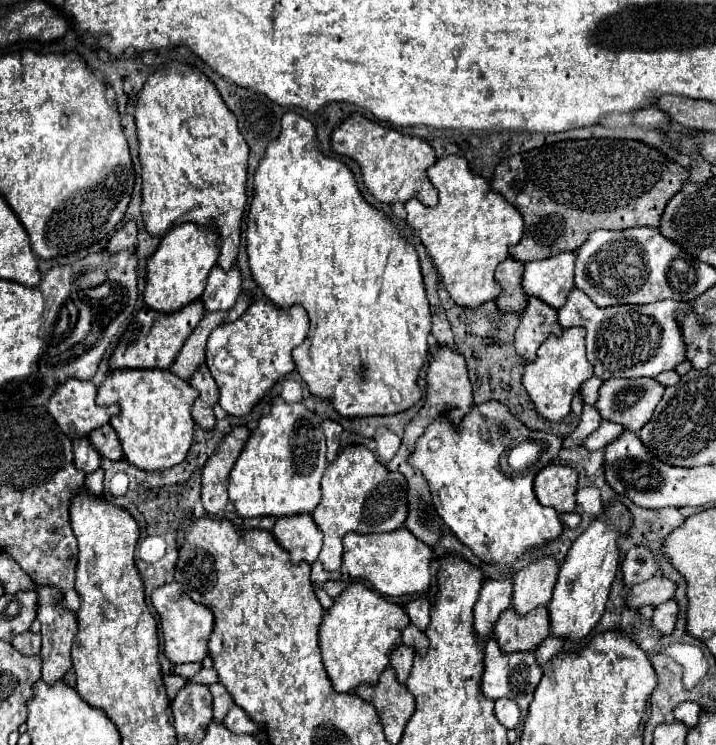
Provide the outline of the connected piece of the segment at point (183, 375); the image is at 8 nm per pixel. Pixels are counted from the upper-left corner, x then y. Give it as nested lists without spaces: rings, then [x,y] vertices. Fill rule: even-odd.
[[[240,295],[238,303],[232,311],[216,311],[212,315],[204,315],[202,321],[198,323],[198,327],[192,331],[192,335],[182,345],[180,355],[172,361],[168,371],[178,375],[180,379],[188,381],[196,373],[196,369],[206,361],[206,355],[204,355],[206,353],[206,341],[208,341],[208,335],[212,333],[212,329],[216,329],[222,323],[236,321],[248,309],[248,305],[250,305],[250,297]]]

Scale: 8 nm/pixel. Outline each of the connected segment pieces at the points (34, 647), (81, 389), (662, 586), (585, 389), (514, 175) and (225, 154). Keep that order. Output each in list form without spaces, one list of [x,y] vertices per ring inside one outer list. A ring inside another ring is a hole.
[[[26,631],[24,635],[16,635],[16,639],[12,639],[12,645],[22,653],[22,655],[38,655],[40,653],[40,633],[34,635],[30,631]]]
[[[68,379],[54,389],[48,401],[48,413],[70,439],[80,439],[106,425],[112,415],[118,415],[118,409],[114,405],[96,405],[96,385],[92,381]]]
[[[656,575],[656,577],[652,577],[652,579],[648,579],[648,581],[644,581],[644,583],[636,585],[636,587],[632,587],[632,589],[628,591],[626,605],[628,605],[630,609],[640,609],[640,607],[644,607],[644,605],[658,607],[658,605],[666,603],[668,599],[672,599],[674,589],[676,589],[676,585],[674,585],[670,579],[666,579],[666,577],[662,577],[662,575]]]
[[[592,375],[590,379],[586,379],[586,381],[582,383],[582,387],[580,387],[580,395],[582,395],[582,399],[584,399],[586,405],[594,405],[594,403],[596,403],[600,385],[602,385],[602,381],[600,381],[596,375]]]
[[[588,139],[588,141],[562,141],[544,145],[528,153],[506,157],[496,165],[490,181],[492,191],[500,193],[512,203],[524,217],[524,235],[518,245],[510,247],[508,255],[516,261],[528,263],[548,259],[552,255],[574,251],[596,229],[630,229],[630,227],[658,227],[658,219],[672,195],[688,181],[688,169],[672,163],[656,149],[638,141],[612,141],[612,139]],[[520,195],[528,195],[530,203],[518,203]]]
[[[178,63],[178,67],[168,65],[152,73],[136,103],[136,129],[142,163],[142,219],[146,231],[164,237],[172,227],[182,223],[214,225],[220,241],[217,264],[225,271],[232,269],[240,249],[242,217],[248,203],[246,175],[250,151],[236,127],[236,117],[222,103],[216,87],[198,69],[190,69],[184,63]]]

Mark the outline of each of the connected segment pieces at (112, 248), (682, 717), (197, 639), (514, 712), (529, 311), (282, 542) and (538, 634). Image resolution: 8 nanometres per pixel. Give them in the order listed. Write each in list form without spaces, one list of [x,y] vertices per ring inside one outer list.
[[[128,221],[124,223],[116,233],[114,237],[108,241],[108,253],[110,255],[116,255],[120,251],[132,251],[134,245],[136,245],[136,233],[138,233],[138,227],[134,221]]]
[[[684,701],[674,709],[674,719],[684,723],[688,729],[696,727],[698,717],[700,717],[700,707],[696,707],[696,703],[692,703],[692,701]]]
[[[178,583],[158,587],[150,599],[152,599],[156,613],[160,615],[166,659],[174,665],[200,663],[208,655],[208,639],[210,639],[210,633],[214,627],[214,615],[208,611],[208,607],[194,603],[188,595],[184,595],[180,591]]]
[[[498,699],[494,703],[494,715],[506,729],[514,729],[520,723],[520,709],[512,699]]]
[[[528,297],[528,305],[514,335],[516,355],[524,363],[532,363],[536,359],[536,351],[548,339],[548,335],[562,335],[562,327],[558,325],[556,315],[556,309],[540,303],[536,297]]]
[[[310,515],[276,519],[272,535],[278,545],[290,553],[290,561],[294,565],[314,563],[322,549],[322,535]]]
[[[538,607],[536,611],[530,611],[524,617],[516,615],[516,611],[512,609],[504,611],[494,631],[494,637],[504,653],[536,651],[536,647],[548,635],[550,635],[550,621],[546,607]]]

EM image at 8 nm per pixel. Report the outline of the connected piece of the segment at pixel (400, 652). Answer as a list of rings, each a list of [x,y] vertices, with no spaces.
[[[398,645],[392,651],[390,667],[396,671],[398,683],[406,683],[406,679],[410,675],[410,669],[412,669],[412,659],[414,659],[414,651],[410,647],[406,647],[406,645]]]

